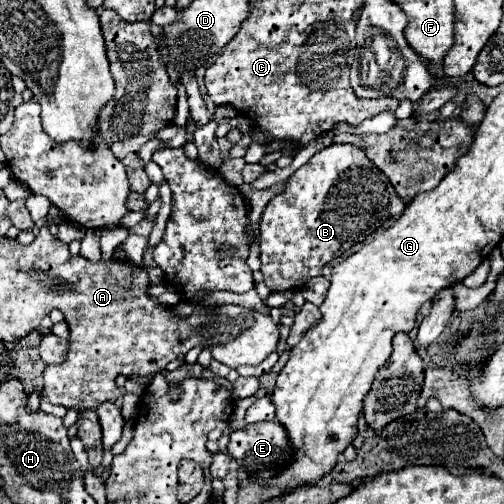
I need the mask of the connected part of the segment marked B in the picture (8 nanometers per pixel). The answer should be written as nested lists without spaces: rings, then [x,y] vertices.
[[[332,144],[332,146],[324,148],[324,150],[320,150],[320,152],[314,154],[302,168],[298,168],[298,170],[292,174],[292,178],[290,178],[288,184],[286,184],[286,190],[280,192],[278,196],[274,196],[274,198],[268,202],[266,210],[262,212],[262,220],[260,220],[260,260],[262,260],[264,284],[270,288],[270,292],[284,292],[284,290],[290,290],[290,288],[302,288],[302,286],[306,286],[310,278],[320,276],[322,266],[326,266],[326,264],[332,260],[332,256],[344,254],[348,248],[352,248],[354,244],[362,242],[362,240],[364,240],[366,236],[370,236],[374,230],[382,228],[388,220],[398,218],[404,210],[406,210],[404,200],[396,194],[392,182],[384,176],[384,172],[380,172],[380,170],[366,158],[364,150],[360,150],[358,146],[352,146],[352,144]]]

